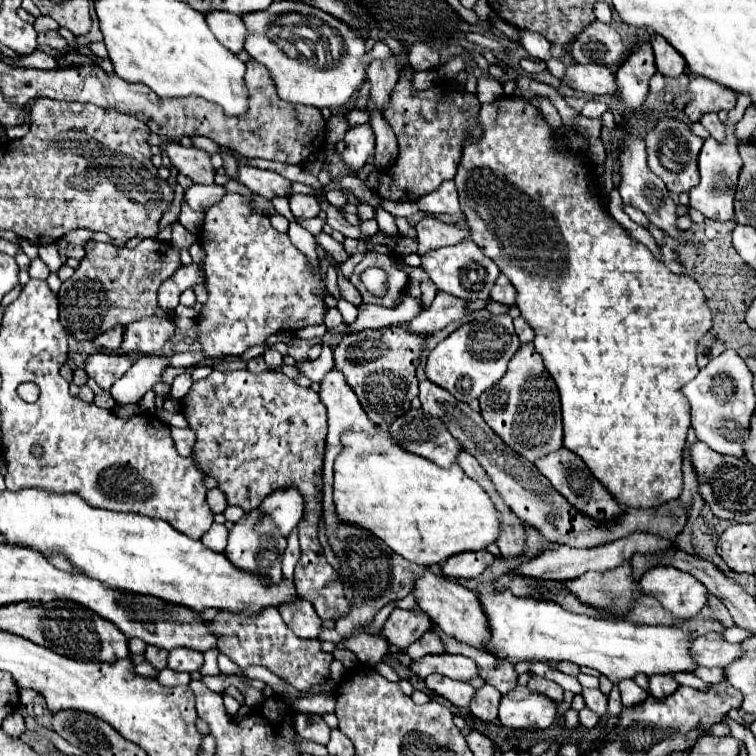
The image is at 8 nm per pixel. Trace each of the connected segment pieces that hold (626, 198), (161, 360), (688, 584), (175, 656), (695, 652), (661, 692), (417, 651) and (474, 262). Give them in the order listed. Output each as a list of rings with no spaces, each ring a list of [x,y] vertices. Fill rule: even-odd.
[[[638,135],[626,137],[624,149],[622,149],[622,153],[620,153],[620,163],[622,163],[622,181],[620,181],[620,185],[618,185],[618,191],[620,191],[620,195],[622,195],[622,201],[624,201],[626,205],[632,205],[632,207],[636,207],[638,211],[642,211],[642,213],[648,217],[648,221],[650,221],[652,225],[656,225],[658,229],[662,229],[668,237],[678,239],[678,241],[686,239],[686,231],[682,231],[682,229],[676,227],[676,221],[678,221],[678,217],[680,217],[680,215],[676,213],[676,207],[678,207],[678,205],[672,201],[672,197],[670,197],[670,193],[668,193],[664,181],[662,181],[658,175],[654,175],[654,173],[648,169],[648,165],[646,165],[646,147],[644,147],[644,139],[642,139],[642,137],[638,137]]]
[[[140,357],[138,361],[134,361],[134,365],[130,367],[130,371],[126,371],[126,375],[122,375],[110,389],[110,395],[114,397],[114,401],[118,403],[138,403],[146,391],[150,391],[154,387],[154,383],[158,381],[160,373],[158,367],[162,365],[162,369],[166,369],[170,365],[168,357]]]
[[[654,567],[640,579],[644,595],[660,601],[660,605],[676,619],[692,619],[706,605],[706,587],[690,573],[676,567]]]
[[[172,649],[168,655],[168,667],[174,671],[186,671],[186,673],[194,673],[202,667],[204,657],[198,651],[192,649]]]
[[[706,633],[692,641],[692,659],[702,667],[726,667],[732,659],[740,657],[740,645],[730,645],[718,633]]]
[[[652,675],[650,677],[650,695],[652,697],[668,697],[672,695],[672,691],[678,689],[678,683],[670,677],[670,675]]]
[[[426,631],[420,639],[416,639],[412,645],[408,645],[406,653],[412,661],[418,661],[426,655],[440,655],[440,653],[444,653],[444,641],[434,631]]]
[[[466,239],[458,245],[428,251],[426,255],[422,255],[422,267],[440,291],[446,291],[446,293],[466,299],[466,301],[478,301],[478,299],[486,301],[490,297],[490,291],[492,291],[498,275],[500,275],[496,263],[492,259],[488,259],[480,251],[480,247],[476,247],[470,239]]]

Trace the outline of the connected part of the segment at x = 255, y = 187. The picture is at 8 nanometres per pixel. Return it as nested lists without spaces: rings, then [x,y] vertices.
[[[238,163],[234,181],[244,183],[252,193],[262,195],[266,199],[272,199],[276,195],[288,197],[288,191],[290,191],[290,185],[292,185],[288,179],[284,179],[282,175],[278,175],[274,171],[264,171],[264,169],[258,169],[258,167],[244,165],[244,163]]]

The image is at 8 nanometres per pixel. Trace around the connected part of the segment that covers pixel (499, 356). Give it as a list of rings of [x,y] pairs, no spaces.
[[[488,315],[484,321],[472,321],[450,333],[442,343],[438,343],[426,361],[426,377],[450,391],[458,401],[470,403],[478,399],[486,389],[496,385],[506,373],[508,361],[518,351],[520,341],[514,333],[512,317],[504,315]]]

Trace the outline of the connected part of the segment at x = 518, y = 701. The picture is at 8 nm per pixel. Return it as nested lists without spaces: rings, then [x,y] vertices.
[[[518,685],[502,697],[498,719],[510,729],[548,729],[556,719],[556,711],[558,707],[550,697]]]

